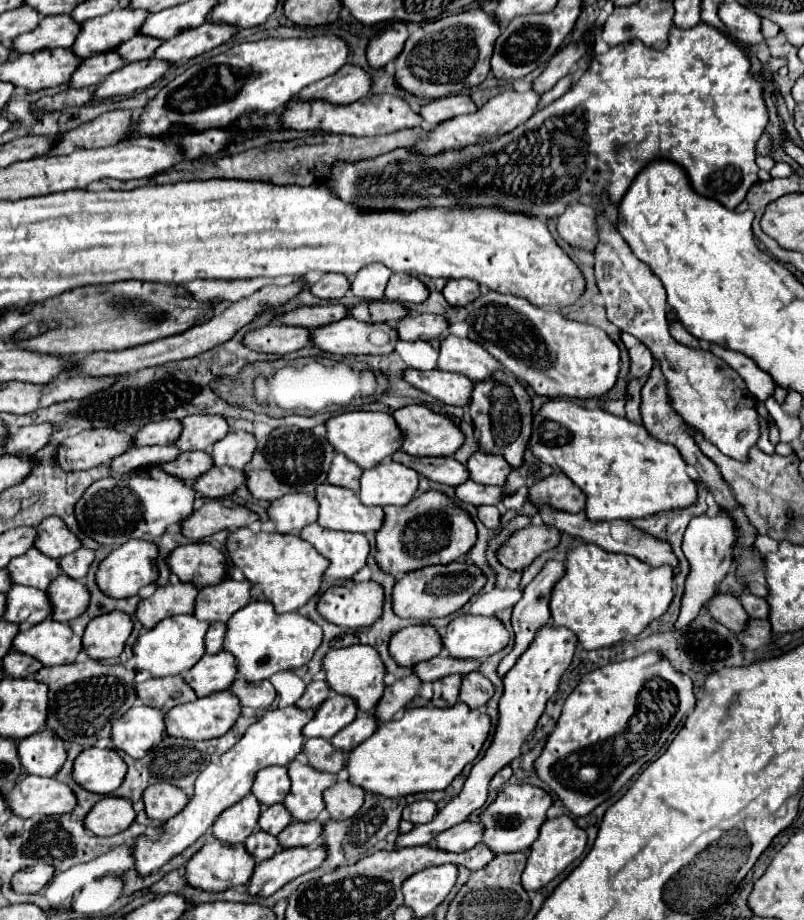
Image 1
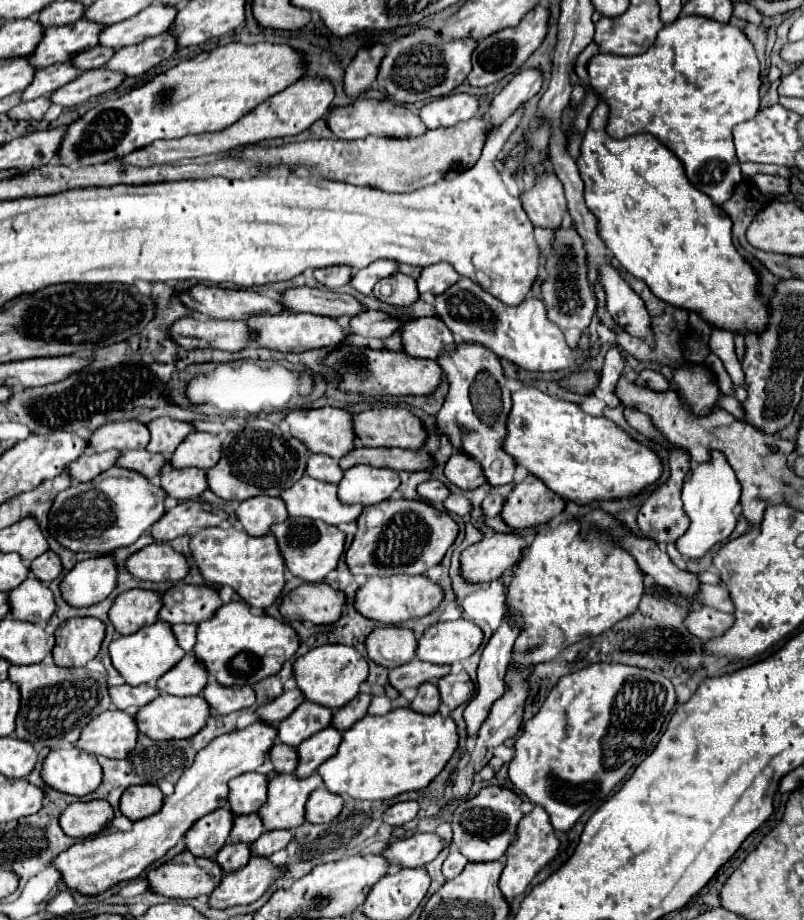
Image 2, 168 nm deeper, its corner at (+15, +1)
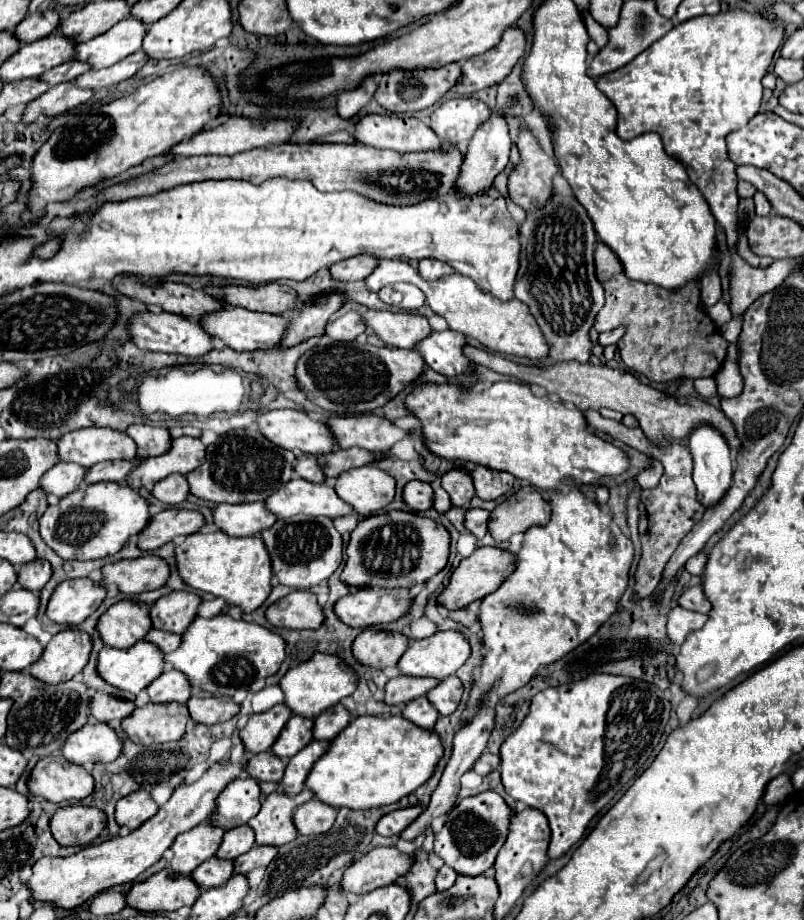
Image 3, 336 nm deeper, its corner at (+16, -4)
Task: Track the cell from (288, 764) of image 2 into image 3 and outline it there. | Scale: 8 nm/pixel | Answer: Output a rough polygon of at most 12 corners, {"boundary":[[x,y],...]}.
{"boundary":[[270,751],[254,755],[244,767],[258,781],[282,779],[286,763]]}

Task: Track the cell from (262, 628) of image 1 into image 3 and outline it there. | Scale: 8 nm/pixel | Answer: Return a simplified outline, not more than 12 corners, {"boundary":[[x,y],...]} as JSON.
{"boundary":[[196,617],[164,657],[192,687],[232,697],[274,675],[278,633]]}

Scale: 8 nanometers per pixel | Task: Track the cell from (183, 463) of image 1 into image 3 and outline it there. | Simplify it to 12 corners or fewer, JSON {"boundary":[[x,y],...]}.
{"boundary":[[132,461],[96,463],[84,475],[84,485],[124,481]]}

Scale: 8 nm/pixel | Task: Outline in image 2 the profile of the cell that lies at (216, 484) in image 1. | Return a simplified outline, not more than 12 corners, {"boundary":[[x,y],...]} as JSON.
{"boundary":[[165,470],[167,496],[189,500],[207,490],[205,470]]}

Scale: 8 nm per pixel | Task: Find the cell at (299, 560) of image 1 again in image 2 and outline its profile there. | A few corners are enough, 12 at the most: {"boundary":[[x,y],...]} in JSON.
{"boundary":[[203,528],[191,554],[209,584],[269,608],[285,586],[275,536]]}

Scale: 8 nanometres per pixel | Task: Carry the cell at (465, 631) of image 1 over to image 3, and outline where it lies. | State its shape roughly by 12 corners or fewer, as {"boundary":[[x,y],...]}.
{"boundary":[[458,631],[414,641],[400,675],[446,679],[470,657]]}

